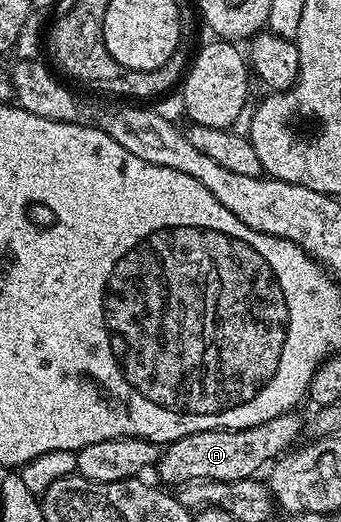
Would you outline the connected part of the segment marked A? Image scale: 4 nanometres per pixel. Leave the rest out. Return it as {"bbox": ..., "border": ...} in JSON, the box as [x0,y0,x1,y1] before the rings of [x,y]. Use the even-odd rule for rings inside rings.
{"bbox":[157,412,305,486],"border":[[[286,412],[269,422],[261,422],[261,426],[201,430],[180,440],[172,440],[162,449],[157,463],[159,476],[164,480],[162,483],[178,486],[194,480],[250,480],[258,473],[255,472],[258,468],[266,469],[296,443],[294,440],[299,431],[305,428],[304,421],[302,424],[297,417],[295,412]]]}

